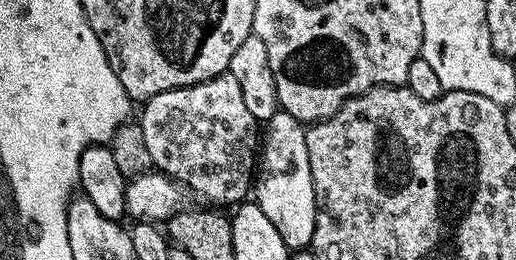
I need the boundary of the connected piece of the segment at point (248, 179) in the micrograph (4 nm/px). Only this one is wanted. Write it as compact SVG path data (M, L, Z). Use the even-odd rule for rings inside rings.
M222 74L213 79L207 79L201 83L195 83L189 87L179 87L178 89L170 89L166 93L158 93L153 99L147 100L143 104L144 112L138 116L138 122L142 129L143 135L146 136L146 146L150 149L150 157L152 158L152 166L155 170L162 171L169 175L171 179L183 185L189 192L192 191L196 195L201 195L204 199L209 199L209 204L220 205L216 203L232 203L231 205L239 205L249 198L250 192L254 187L254 172L258 167L258 148L262 143L262 135L256 127L258 121L250 114L248 106L242 98L242 88L238 85L238 80L230 74Z

